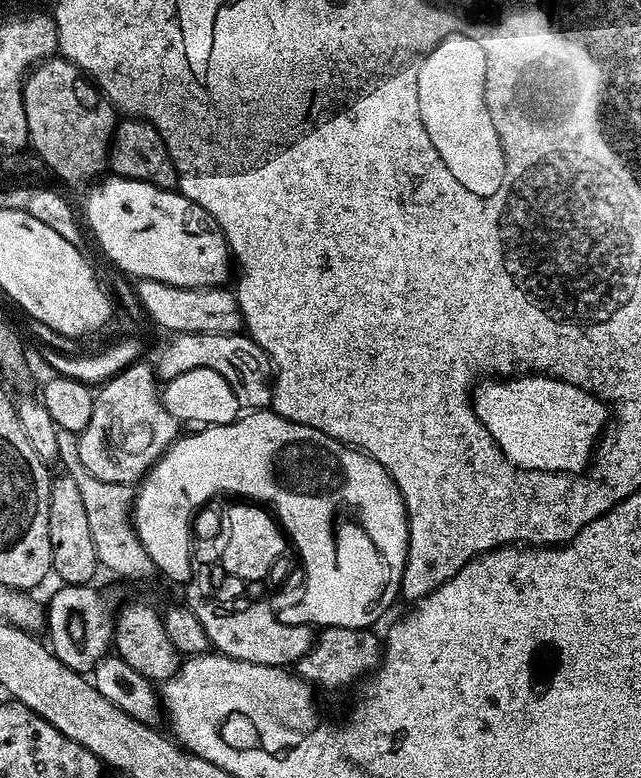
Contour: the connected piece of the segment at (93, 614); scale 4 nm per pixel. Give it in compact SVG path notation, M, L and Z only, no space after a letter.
M66 584L57 587L52 601L46 604L47 643L52 652L70 670L91 673L96 663L109 655L114 644L114 612L93 589L86 584Z

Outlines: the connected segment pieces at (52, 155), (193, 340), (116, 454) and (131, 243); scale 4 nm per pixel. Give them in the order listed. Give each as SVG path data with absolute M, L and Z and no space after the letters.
M49 58L35 65L24 82L24 109L31 151L44 161L45 169L56 171L58 179L68 184L87 185L101 175L99 172L103 168L109 167L108 154L112 147L112 133L118 123L118 112L112 101L102 95L77 64L63 58Z
M185 332L177 335L176 340L160 356L158 376L167 382L188 370L209 367L217 374L222 374L227 385L234 390L234 395L244 410L264 410L272 402L274 369L272 359L264 353L262 346L255 344L247 334L202 334Z
M139 360L97 389L92 401L90 422L86 430L79 433L82 464L94 478L101 479L102 482L135 485L143 481L152 465L161 459L173 440L179 437L180 422L164 408L160 388L156 384L158 385L155 367L151 367L146 360Z
M115 174L109 175L109 177L109 180L101 179L99 182L93 183L91 187L87 189L87 191L89 190L88 201L84 204L84 212L88 215L89 225L87 224L87 227L90 229L90 232L90 227L92 227L92 232L96 235L96 240L100 243L101 250L104 251L122 271L129 272L132 278L157 280L158 282L166 282L170 286L178 286L179 288L218 288L229 283L228 260L230 264L230 253L228 251L228 240L224 236L224 231L218 226L218 222L210 213L206 210L202 210L202 206L198 206L190 198L186 198L183 191L173 190L171 188L159 188L150 182L127 180L125 176L117 176Z

